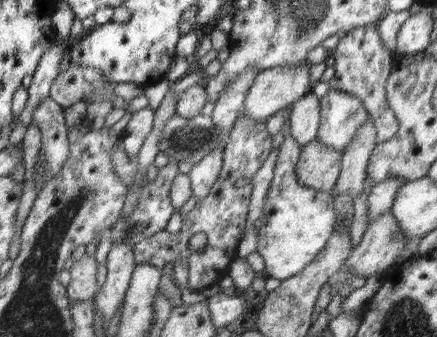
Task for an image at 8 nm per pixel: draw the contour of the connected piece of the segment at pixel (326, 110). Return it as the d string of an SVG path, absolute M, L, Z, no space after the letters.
M330 88L320 99L318 139L343 152L358 129L370 120L370 115L363 107L364 103L358 97Z

